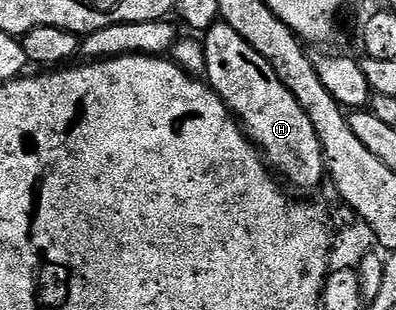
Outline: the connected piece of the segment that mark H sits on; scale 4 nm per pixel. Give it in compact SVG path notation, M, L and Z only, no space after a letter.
M223 21L213 23L204 31L202 42L208 86L228 106L265 164L281 180L288 179L289 185L300 191L325 182L325 159L318 134L293 93L278 79L270 62Z

